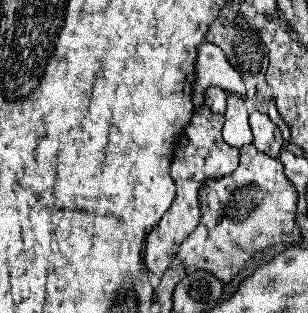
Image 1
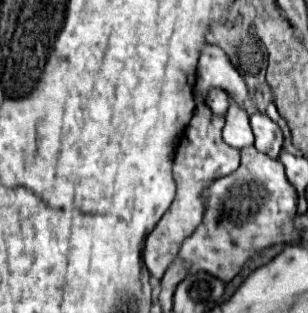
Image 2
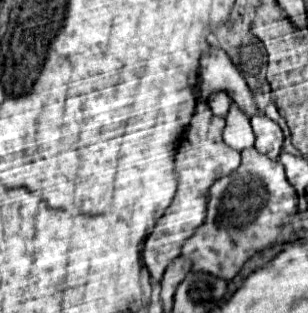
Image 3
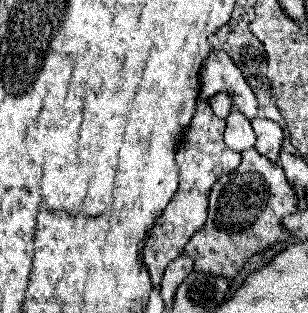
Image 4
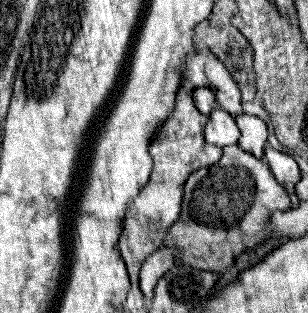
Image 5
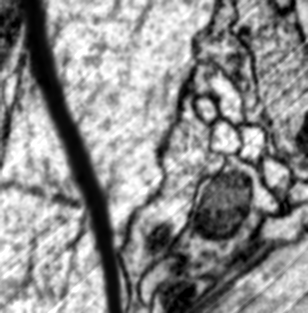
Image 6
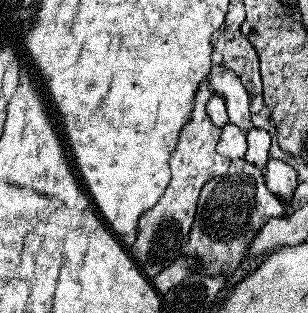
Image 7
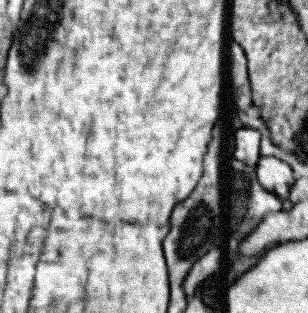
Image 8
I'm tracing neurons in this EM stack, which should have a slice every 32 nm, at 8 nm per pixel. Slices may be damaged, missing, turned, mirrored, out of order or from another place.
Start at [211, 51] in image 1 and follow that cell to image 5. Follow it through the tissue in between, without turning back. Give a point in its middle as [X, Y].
[206, 70]

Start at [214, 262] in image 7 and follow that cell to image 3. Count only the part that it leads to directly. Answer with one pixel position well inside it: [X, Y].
[248, 211]

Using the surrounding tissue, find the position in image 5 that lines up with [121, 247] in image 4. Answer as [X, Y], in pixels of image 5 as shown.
[95, 239]

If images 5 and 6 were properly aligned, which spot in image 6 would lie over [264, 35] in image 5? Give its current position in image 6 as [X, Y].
[264, 41]

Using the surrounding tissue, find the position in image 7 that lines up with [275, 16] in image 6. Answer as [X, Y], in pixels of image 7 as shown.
[280, 16]

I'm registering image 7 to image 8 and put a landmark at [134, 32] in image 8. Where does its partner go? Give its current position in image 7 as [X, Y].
[107, 38]

